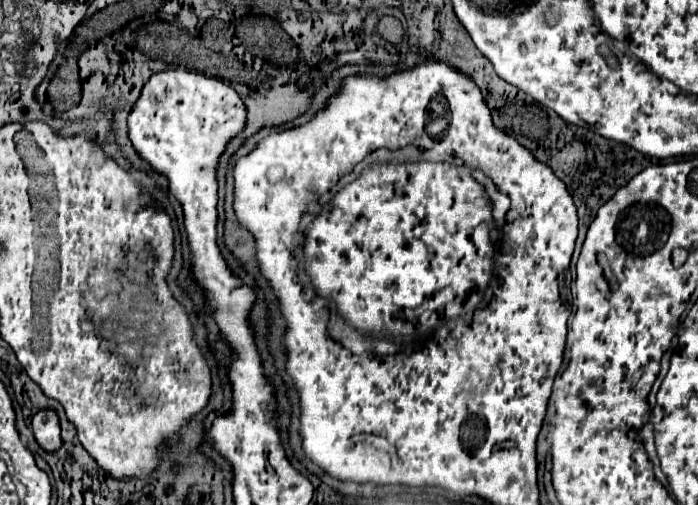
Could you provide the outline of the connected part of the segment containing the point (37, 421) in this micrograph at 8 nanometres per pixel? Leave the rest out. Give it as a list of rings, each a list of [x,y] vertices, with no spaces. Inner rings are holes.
[[[42,409],[34,415],[32,431],[34,431],[34,437],[40,443],[40,447],[46,451],[56,451],[62,445],[58,413],[52,409]]]

